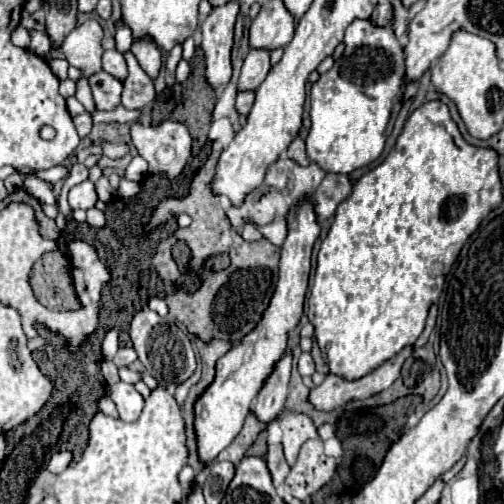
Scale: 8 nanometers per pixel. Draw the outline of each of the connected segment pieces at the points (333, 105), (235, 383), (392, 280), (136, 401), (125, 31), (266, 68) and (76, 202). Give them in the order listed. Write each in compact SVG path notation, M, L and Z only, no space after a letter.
M354 20L346 30L344 44L344 56L312 84L312 126L306 138L310 162L334 174L350 174L382 154L386 136L392 132L400 112L400 84L404 72L402 46L392 28L376 26L372 20Z
M302 202L288 214L288 236L286 242L282 244L280 278L272 294L272 300L264 310L256 328L248 332L216 362L216 376L212 384L200 394L200 398L194 404L194 430L198 444L196 450L198 460L202 464L210 464L240 434L244 418L250 412L252 400L264 386L266 378L272 374L276 362L286 354L288 334L298 326L302 316L302 304L310 276L310 254L318 234L320 226L314 216L314 208L310 208L310 202Z
M432 100L416 108L386 160L366 172L352 186L352 194L338 204L328 236L318 250L308 320L316 328L318 346L332 374L356 380L398 354L404 346L416 342L424 330L428 308L442 294L446 272L450 272L466 240L500 202L498 152L468 144L442 100Z
M126 382L112 384L110 398L114 400L114 404L118 408L118 414L124 422L134 422L142 414L144 398L142 398L142 394L136 392L136 388L132 384L126 384Z
M118 20L116 22L116 48L120 50L120 52L126 52L128 48L130 48L130 44L134 42L134 38L132 38L132 30L122 22L122 20Z
M250 50L250 54L246 56L246 60L242 64L238 90L240 92L244 92L244 90L254 92L264 82L268 72L270 72L270 52Z
M84 180L80 184L76 184L70 192L68 192L68 204L72 210L76 208L82 208L82 210L88 210L96 204L96 190L94 190L94 184L90 180Z

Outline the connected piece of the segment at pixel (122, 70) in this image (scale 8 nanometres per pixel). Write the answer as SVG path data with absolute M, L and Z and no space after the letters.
M106 50L102 54L102 68L116 76L118 80L126 80L128 76L128 70L126 70L126 62L124 62L124 56L118 52L118 50Z

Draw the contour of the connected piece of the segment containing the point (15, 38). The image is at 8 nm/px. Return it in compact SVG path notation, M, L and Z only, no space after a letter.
M18 26L18 28L14 30L14 34L12 34L12 42L14 42L16 46L20 46L20 48L28 48L28 44L30 44L30 34L28 34L28 30L22 28L22 26Z

